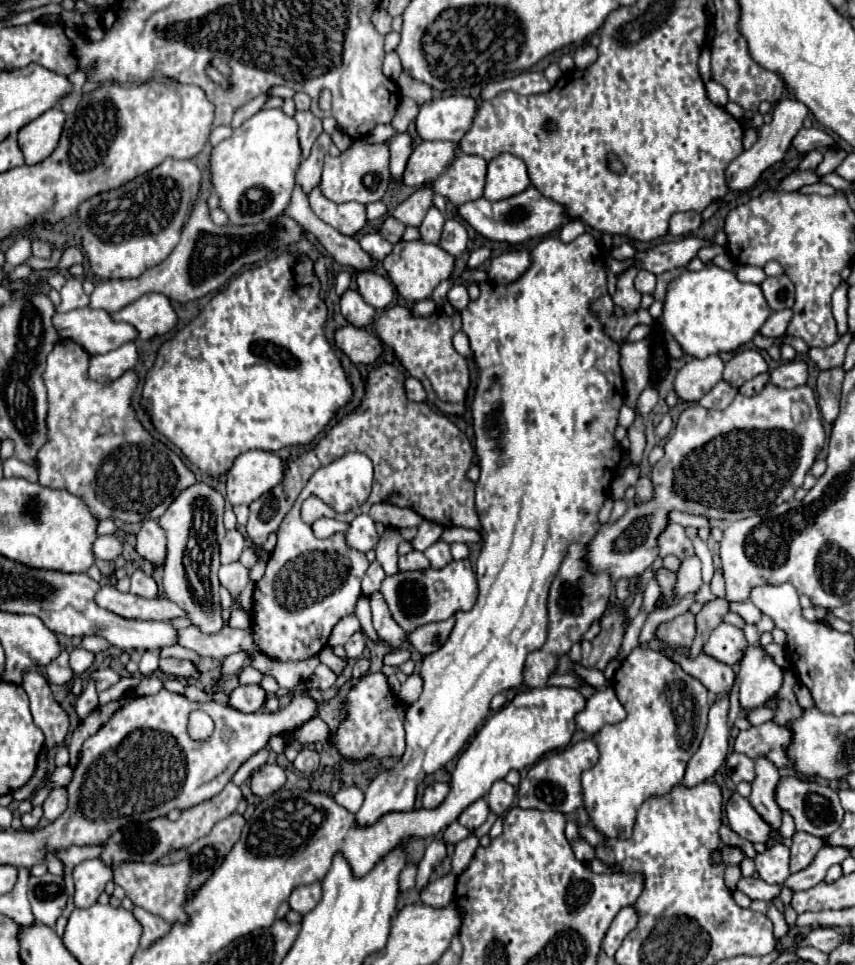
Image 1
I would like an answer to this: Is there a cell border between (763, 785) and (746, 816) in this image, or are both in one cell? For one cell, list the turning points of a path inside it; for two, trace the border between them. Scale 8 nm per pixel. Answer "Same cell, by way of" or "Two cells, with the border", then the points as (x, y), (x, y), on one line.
Two cells, with the border (748, 798), (750, 805), (770, 826), (771, 836), (768, 837), (766, 844)

